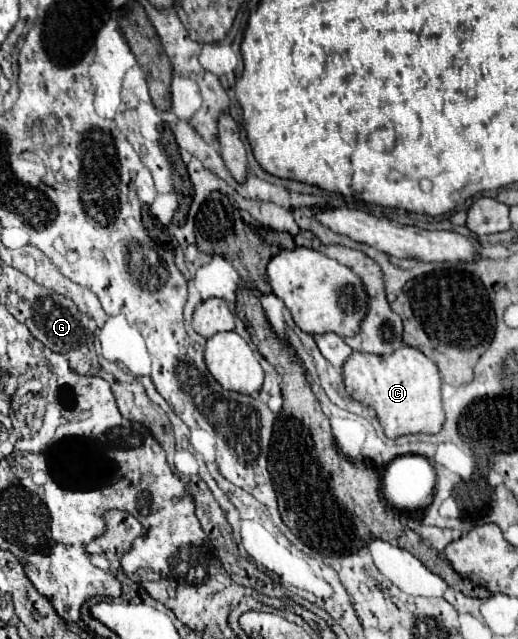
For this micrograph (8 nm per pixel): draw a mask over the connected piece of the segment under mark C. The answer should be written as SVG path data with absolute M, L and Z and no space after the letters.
M403 345L389 357L351 353L343 365L343 383L355 401L375 409L385 435L391 439L409 433L437 433L443 427L441 375L437 365L415 347Z

